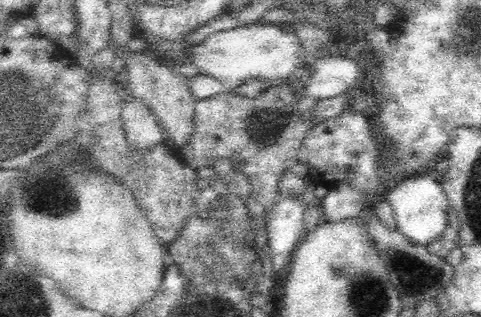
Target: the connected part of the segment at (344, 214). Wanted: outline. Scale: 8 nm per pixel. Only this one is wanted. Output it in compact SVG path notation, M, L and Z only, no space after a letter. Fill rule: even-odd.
M338 186L330 189L328 195L320 201L324 211L324 221L340 222L361 216L367 210L364 208L366 195L356 192L350 186Z

